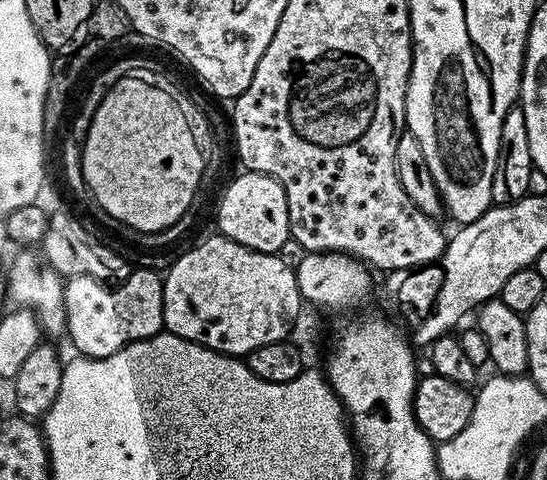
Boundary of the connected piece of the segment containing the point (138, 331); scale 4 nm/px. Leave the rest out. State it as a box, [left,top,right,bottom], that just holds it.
[63,268,164,358]

